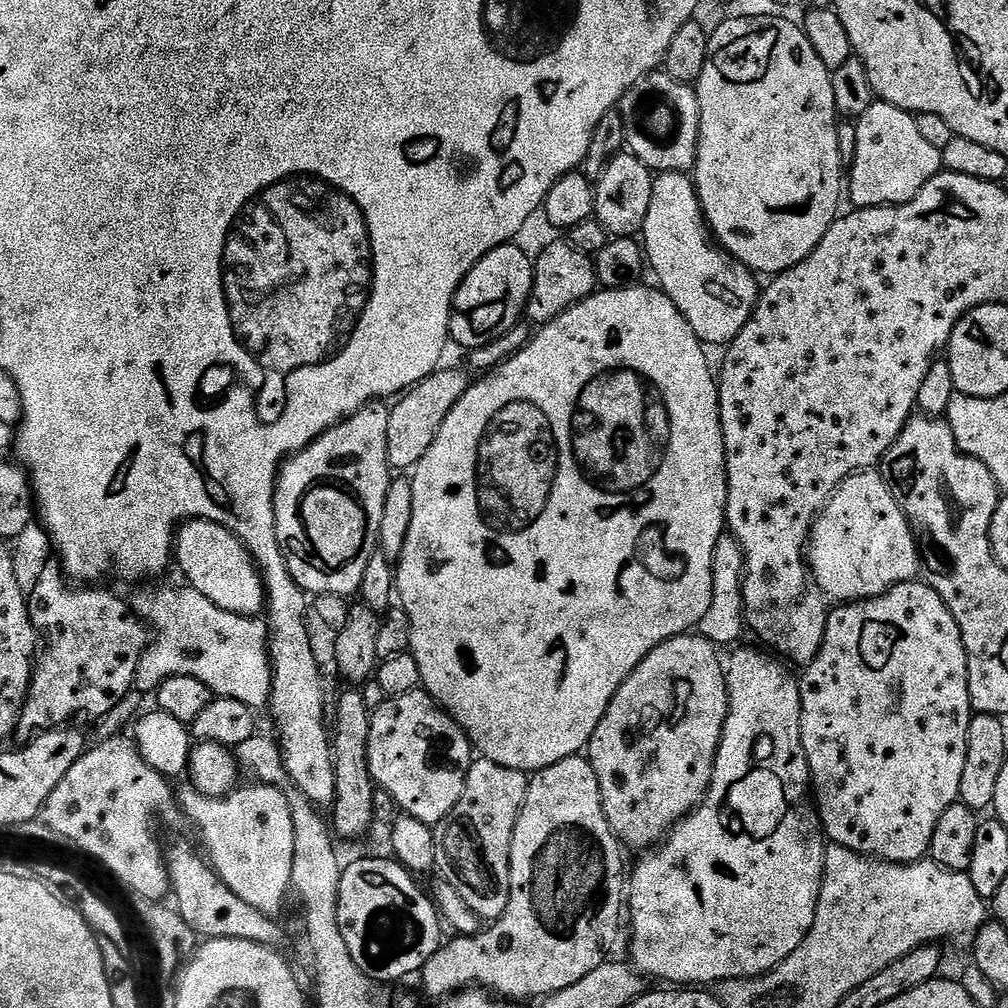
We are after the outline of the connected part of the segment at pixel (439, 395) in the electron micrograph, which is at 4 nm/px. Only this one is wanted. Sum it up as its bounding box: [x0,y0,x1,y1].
[387,366,470,469]

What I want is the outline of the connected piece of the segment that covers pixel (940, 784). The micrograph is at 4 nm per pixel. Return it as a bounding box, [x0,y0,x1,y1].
[799,582,973,864]

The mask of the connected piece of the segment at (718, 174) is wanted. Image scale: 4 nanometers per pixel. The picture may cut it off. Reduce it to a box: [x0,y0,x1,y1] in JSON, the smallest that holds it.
[694,16,846,278]

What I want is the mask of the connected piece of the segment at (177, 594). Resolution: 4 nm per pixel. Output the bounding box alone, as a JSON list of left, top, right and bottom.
[129,588,272,710]

